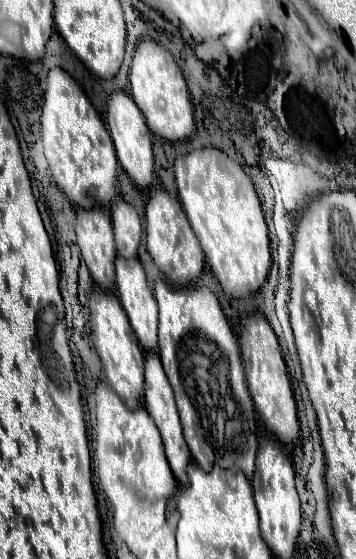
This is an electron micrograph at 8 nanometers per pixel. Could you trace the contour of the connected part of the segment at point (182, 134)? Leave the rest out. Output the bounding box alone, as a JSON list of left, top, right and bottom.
[128,39,194,141]

